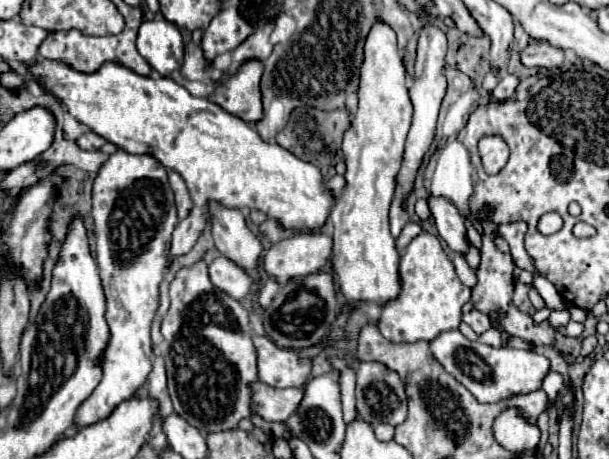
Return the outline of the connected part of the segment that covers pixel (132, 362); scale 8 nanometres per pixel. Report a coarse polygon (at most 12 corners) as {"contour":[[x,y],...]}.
{"contour":[[113,153],[93,183],[109,345],[75,425],[151,373],[177,225],[167,169]]}

